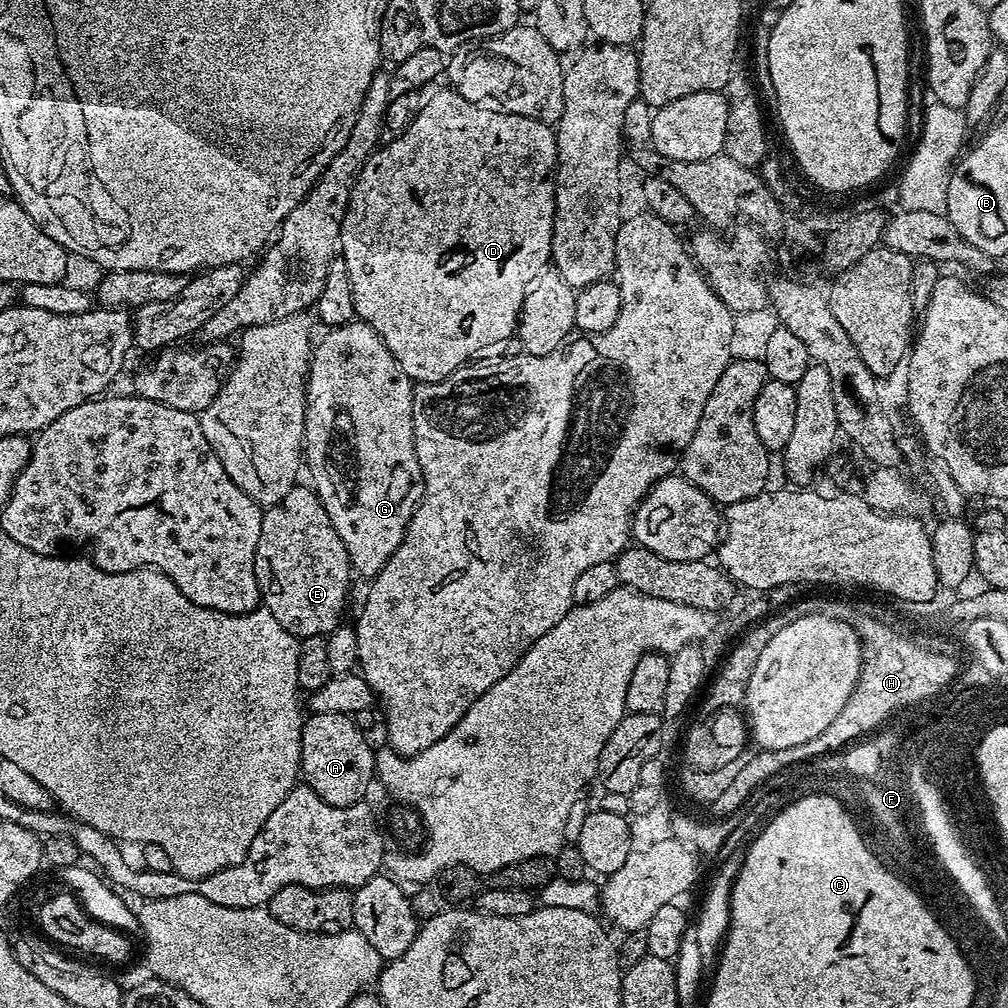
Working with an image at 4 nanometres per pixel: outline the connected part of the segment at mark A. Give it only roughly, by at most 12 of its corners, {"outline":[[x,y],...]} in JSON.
{"outline":[[312,712],[300,776],[330,806],[361,803],[376,752],[346,714]]}

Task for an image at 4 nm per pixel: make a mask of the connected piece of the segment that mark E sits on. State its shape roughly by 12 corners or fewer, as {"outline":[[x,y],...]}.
{"outline":[[324,503],[263,509],[254,578],[298,638],[345,619],[354,569]]}

